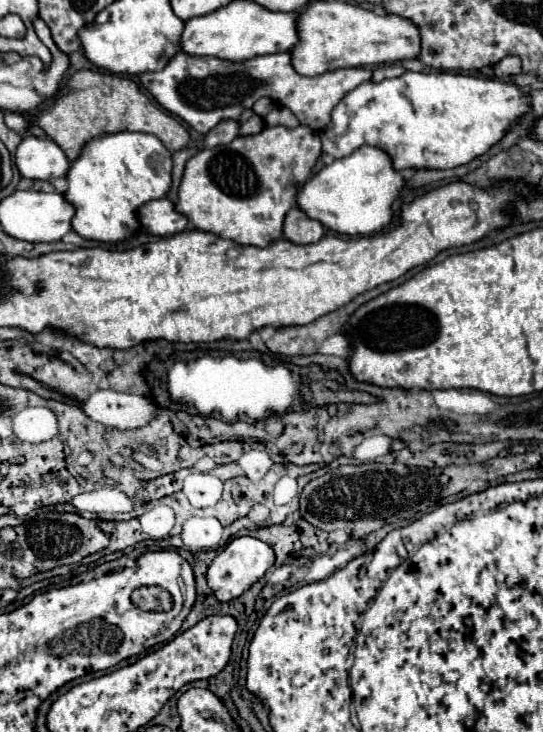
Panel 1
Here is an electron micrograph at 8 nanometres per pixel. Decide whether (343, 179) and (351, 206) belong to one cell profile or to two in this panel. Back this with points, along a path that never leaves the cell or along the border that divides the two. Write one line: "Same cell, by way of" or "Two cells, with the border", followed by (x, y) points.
Same cell, by way of (349, 193)

